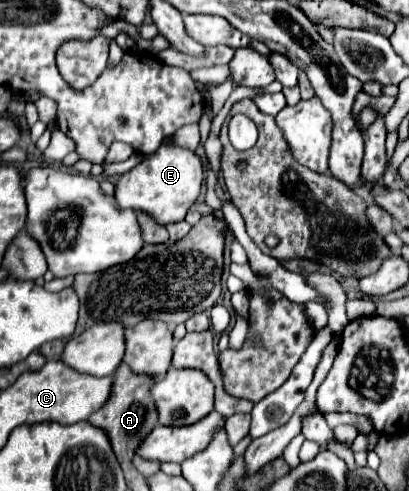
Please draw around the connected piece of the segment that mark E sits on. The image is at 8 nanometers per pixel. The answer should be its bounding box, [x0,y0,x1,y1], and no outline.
[115,142,203,226]

